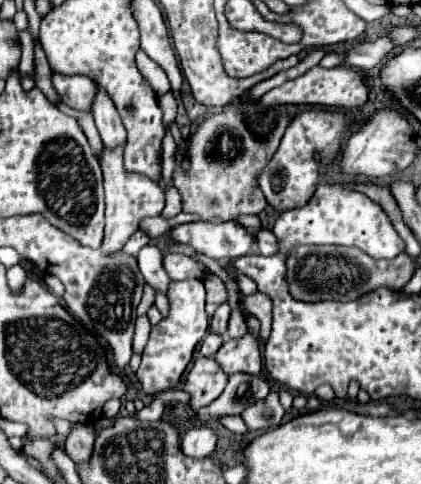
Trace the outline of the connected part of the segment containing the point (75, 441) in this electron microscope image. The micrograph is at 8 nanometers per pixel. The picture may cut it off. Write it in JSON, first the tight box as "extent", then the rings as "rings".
{"extent":[66,424,94,462],"rings":[[[72,424],[70,434],[66,436],[66,454],[74,460],[74,462],[86,462],[92,454],[92,446],[94,446],[94,428],[88,424]]]}

